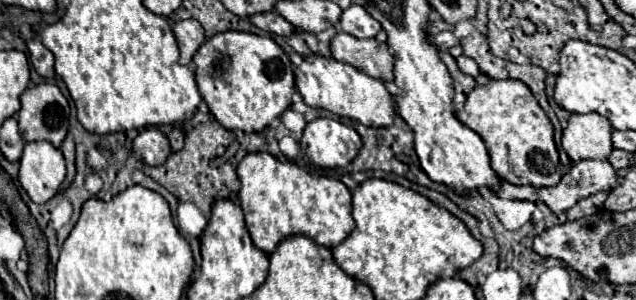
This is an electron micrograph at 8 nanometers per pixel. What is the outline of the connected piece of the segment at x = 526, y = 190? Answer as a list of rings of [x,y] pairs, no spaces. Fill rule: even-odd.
[[[581,160],[571,166],[569,172],[563,174],[561,182],[551,188],[535,188],[535,186],[513,186],[505,180],[501,180],[501,190],[497,192],[499,198],[511,198],[511,200],[529,200],[529,202],[545,202],[553,212],[567,212],[571,206],[575,206],[579,200],[597,194],[597,192],[609,192],[619,184],[619,176],[615,168],[607,160]]]

